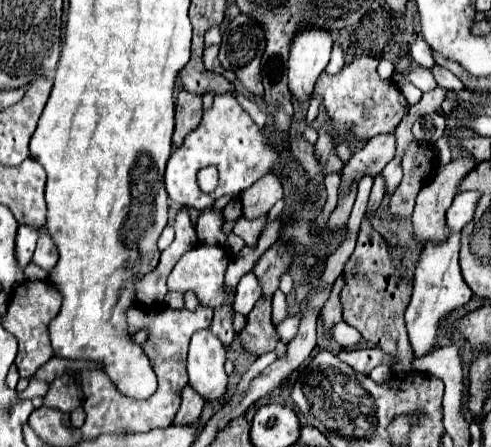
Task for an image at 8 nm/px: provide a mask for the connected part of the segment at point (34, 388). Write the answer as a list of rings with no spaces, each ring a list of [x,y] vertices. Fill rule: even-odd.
[[[31,379],[31,381],[29,381],[29,385],[27,385],[27,389],[25,389],[25,391],[19,391],[19,393],[17,393],[17,397],[19,397],[19,399],[43,397],[43,395],[47,393],[47,389],[49,389],[49,383],[39,381],[39,379]]]

